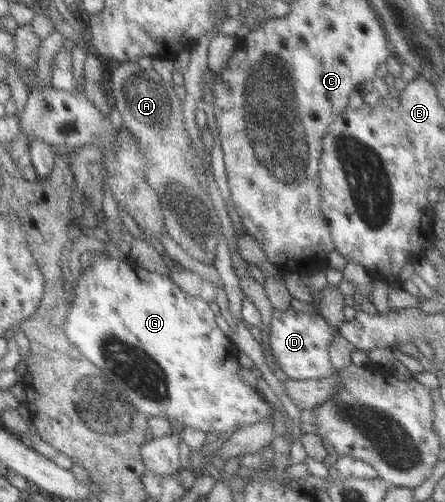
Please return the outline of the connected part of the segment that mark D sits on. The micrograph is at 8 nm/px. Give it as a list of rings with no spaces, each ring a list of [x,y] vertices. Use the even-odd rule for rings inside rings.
[[[289,306],[286,310],[273,309],[269,321],[269,346],[274,364],[290,380],[326,378],[336,372],[330,364],[327,349],[337,329],[320,315],[301,313]]]

